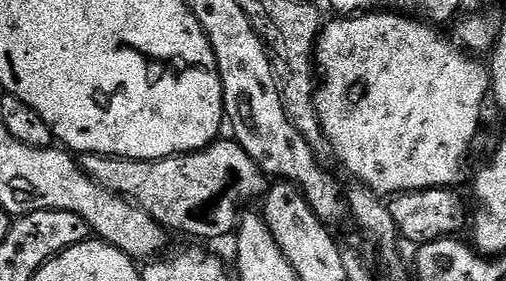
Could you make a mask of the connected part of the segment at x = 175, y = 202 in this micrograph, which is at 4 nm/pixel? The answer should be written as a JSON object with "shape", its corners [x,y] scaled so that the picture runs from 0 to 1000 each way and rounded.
{"shape":[[[427,495],[387,544],[358,544],[350,559],[308,573],[265,573],[253,559],[174,544],[162,562],[160,591],[192,655],[285,744],[328,819],[348,815],[377,843],[441,843],[447,829],[466,826],[476,747],[488,737],[478,730],[510,719],[532,658],[508,580],[484,552],[462,495],[441,498]]]}

